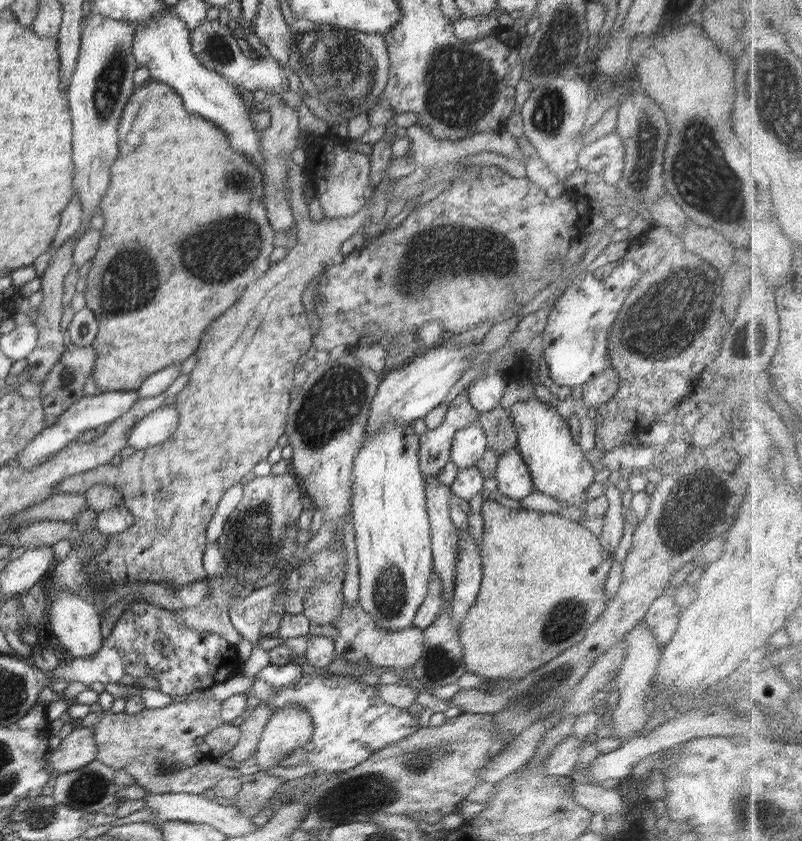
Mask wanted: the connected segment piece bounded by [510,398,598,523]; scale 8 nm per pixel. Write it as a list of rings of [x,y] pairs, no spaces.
[[[536,398],[515,403],[510,407],[510,413],[516,429],[517,449],[528,465],[536,490],[572,506],[573,517],[583,523],[579,513],[589,501],[586,488],[594,482],[598,469],[584,457],[585,452],[572,437],[567,420],[560,416],[556,406],[544,404]]]

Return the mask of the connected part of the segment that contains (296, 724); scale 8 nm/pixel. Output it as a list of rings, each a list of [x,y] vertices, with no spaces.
[[[296,704],[282,706],[276,710],[266,723],[253,760],[260,766],[260,771],[268,771],[280,765],[280,760],[294,750],[310,747],[313,737],[313,720],[306,708]]]

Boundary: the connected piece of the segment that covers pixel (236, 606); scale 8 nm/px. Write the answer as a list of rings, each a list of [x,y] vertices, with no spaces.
[[[280,584],[253,590],[248,596],[235,597],[229,604],[229,617],[234,628],[252,644],[257,644],[264,622],[270,618],[274,601],[278,599]]]

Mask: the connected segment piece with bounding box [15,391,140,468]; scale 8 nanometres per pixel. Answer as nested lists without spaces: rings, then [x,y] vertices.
[[[104,391],[97,396],[84,396],[66,409],[52,426],[44,427],[42,432],[37,434],[15,458],[22,468],[34,468],[34,466],[42,464],[44,460],[48,460],[50,456],[54,456],[66,444],[76,441],[79,434],[95,429],[97,426],[102,426],[102,424],[110,424],[113,420],[118,419],[139,400],[140,398],[136,391]]]

